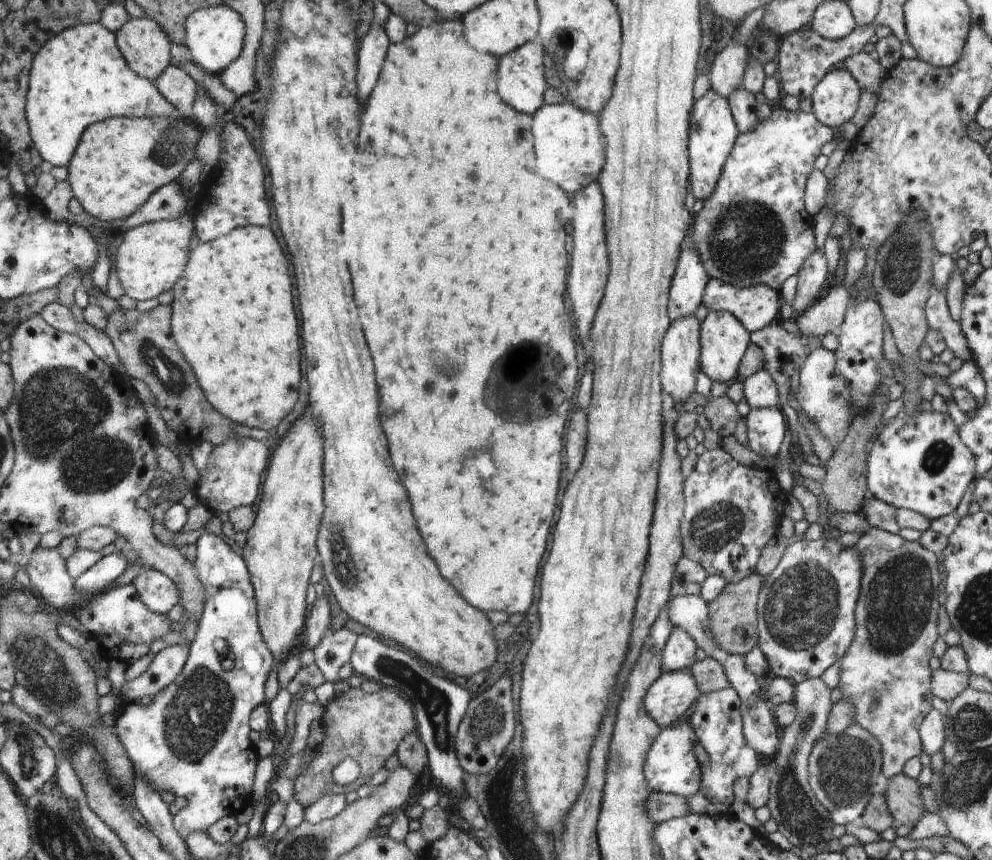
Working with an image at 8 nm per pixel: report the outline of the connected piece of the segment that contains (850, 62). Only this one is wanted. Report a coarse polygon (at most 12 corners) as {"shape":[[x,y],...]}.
{"shape":[[864,51],[841,67],[874,96],[888,72]]}

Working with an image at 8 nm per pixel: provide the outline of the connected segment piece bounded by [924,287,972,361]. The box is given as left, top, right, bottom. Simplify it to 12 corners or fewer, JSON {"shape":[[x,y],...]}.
{"shape":[[932,287],[924,310],[929,328],[948,350],[970,361],[960,323],[948,311],[946,290]]}

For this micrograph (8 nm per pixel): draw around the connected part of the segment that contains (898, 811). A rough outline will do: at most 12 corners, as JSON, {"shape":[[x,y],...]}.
{"shape":[[890,778],[884,794],[899,825],[914,828],[922,808],[918,781]]}

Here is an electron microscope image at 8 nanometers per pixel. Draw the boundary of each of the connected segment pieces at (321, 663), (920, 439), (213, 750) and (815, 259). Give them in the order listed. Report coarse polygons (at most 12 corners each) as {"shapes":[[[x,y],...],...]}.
{"shapes":[[[328,630],[314,648],[325,682],[336,684],[357,634]],[[901,412],[869,491],[926,520],[954,512],[974,456],[948,412]],[[204,534],[191,658],[115,731],[185,796],[187,840],[252,804],[250,718],[274,655],[250,573]],[[824,249],[804,262],[792,302],[802,314],[827,287]]]}

